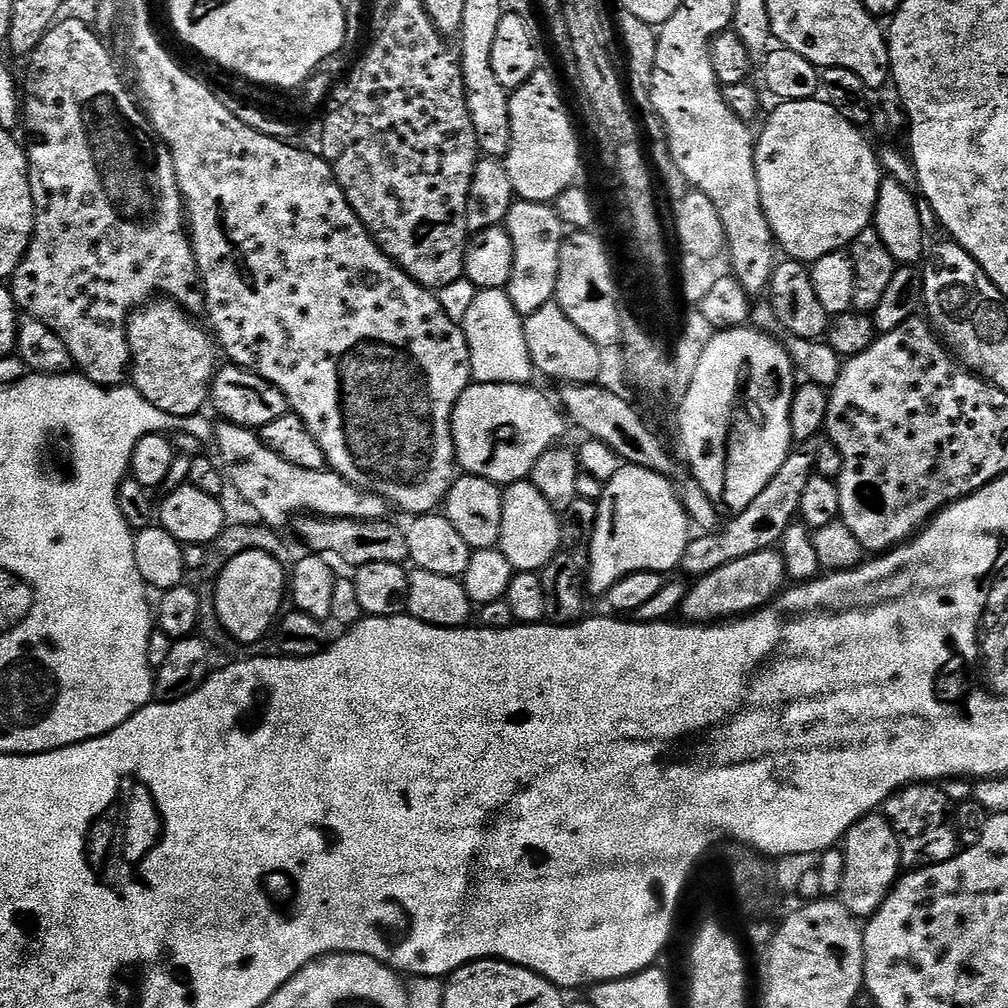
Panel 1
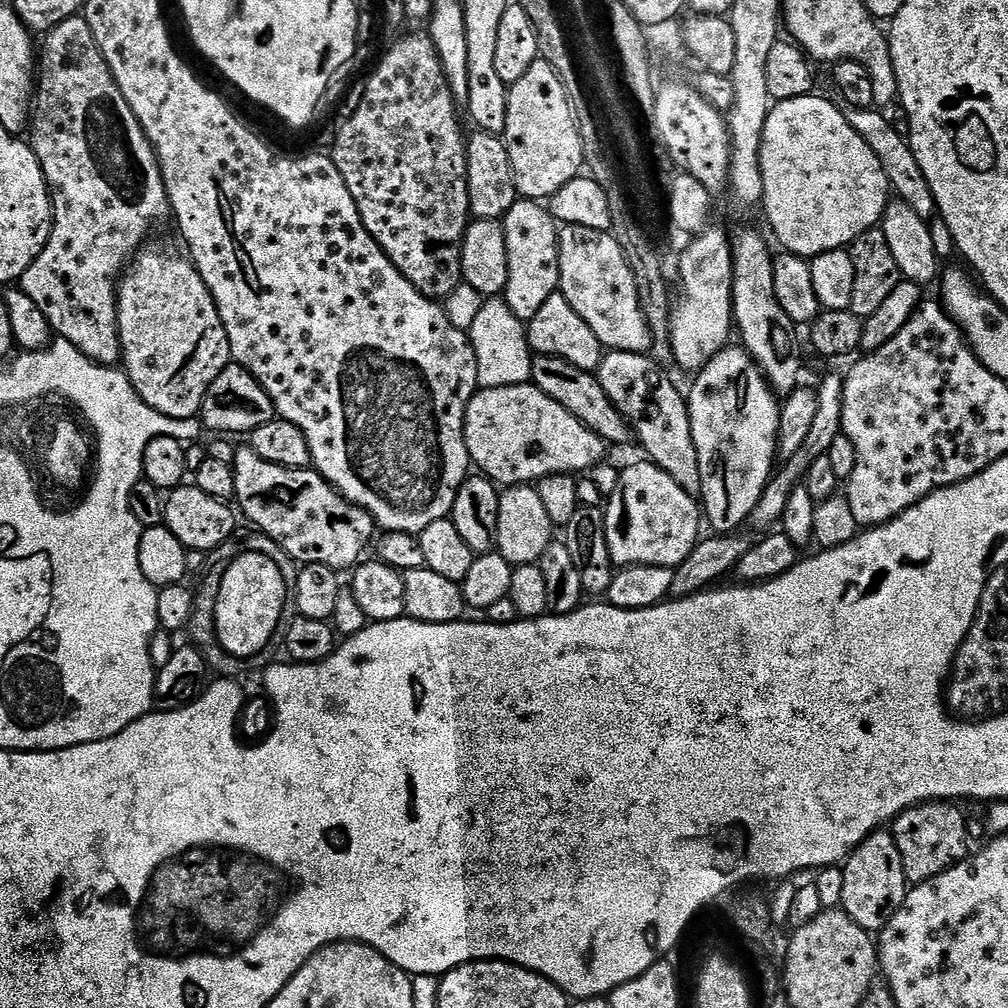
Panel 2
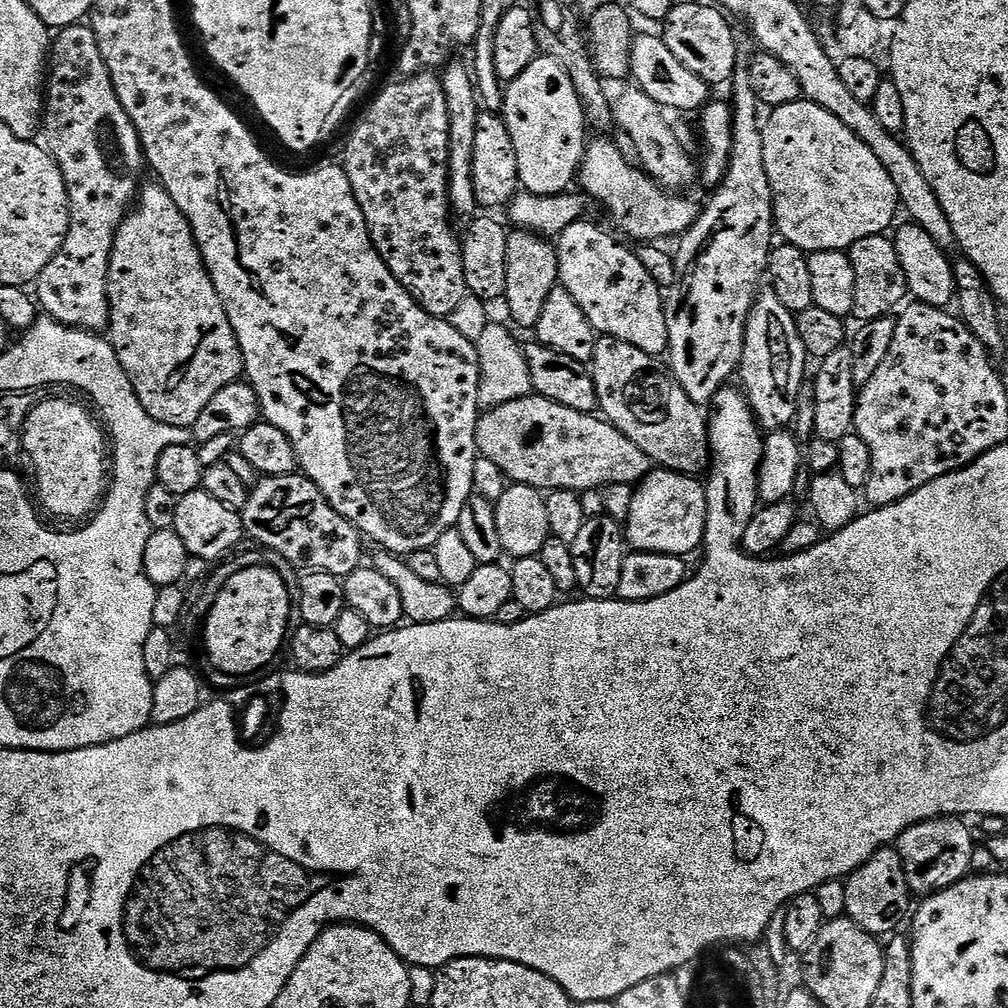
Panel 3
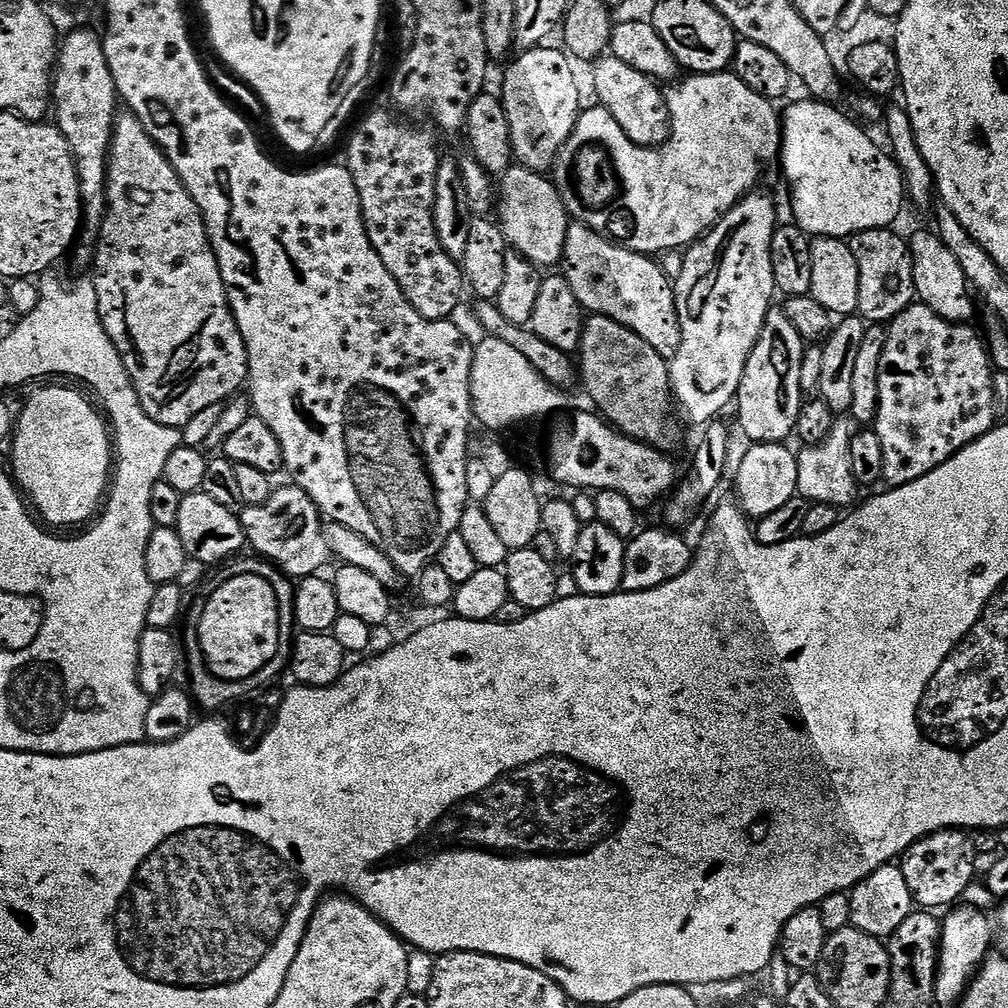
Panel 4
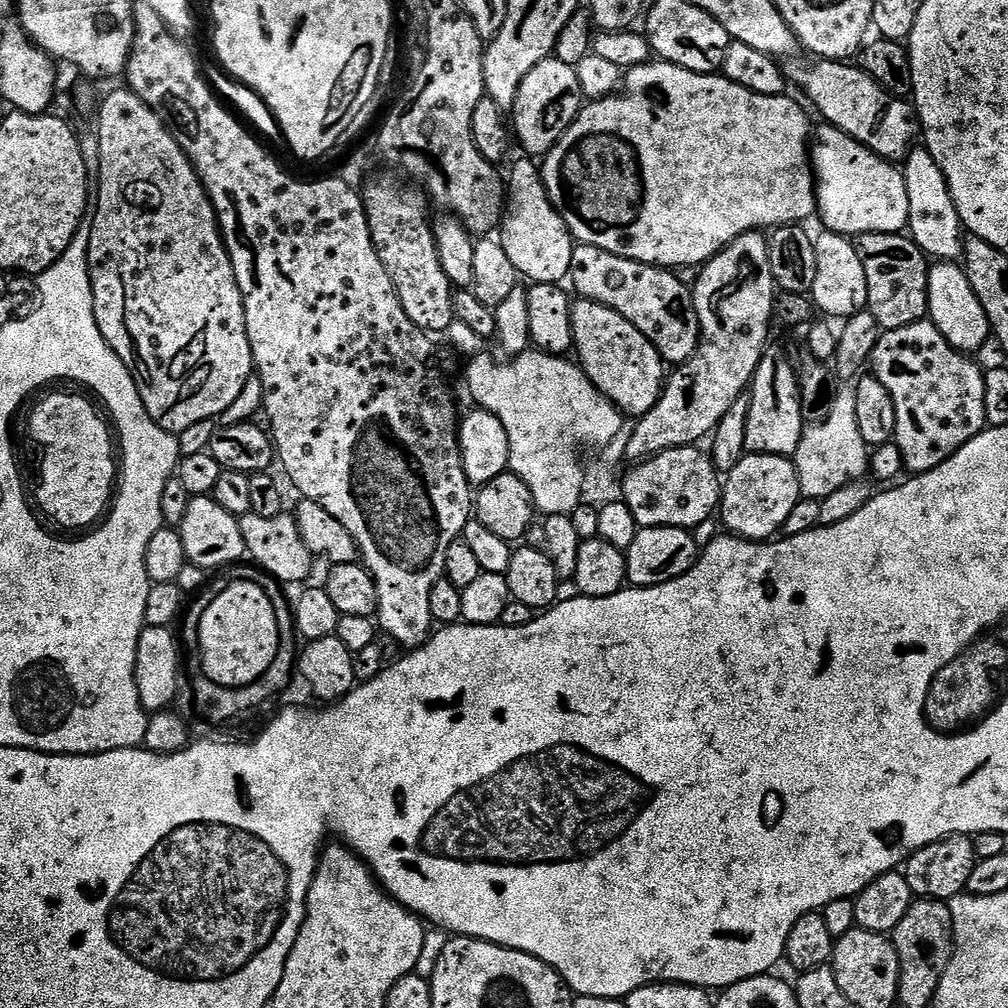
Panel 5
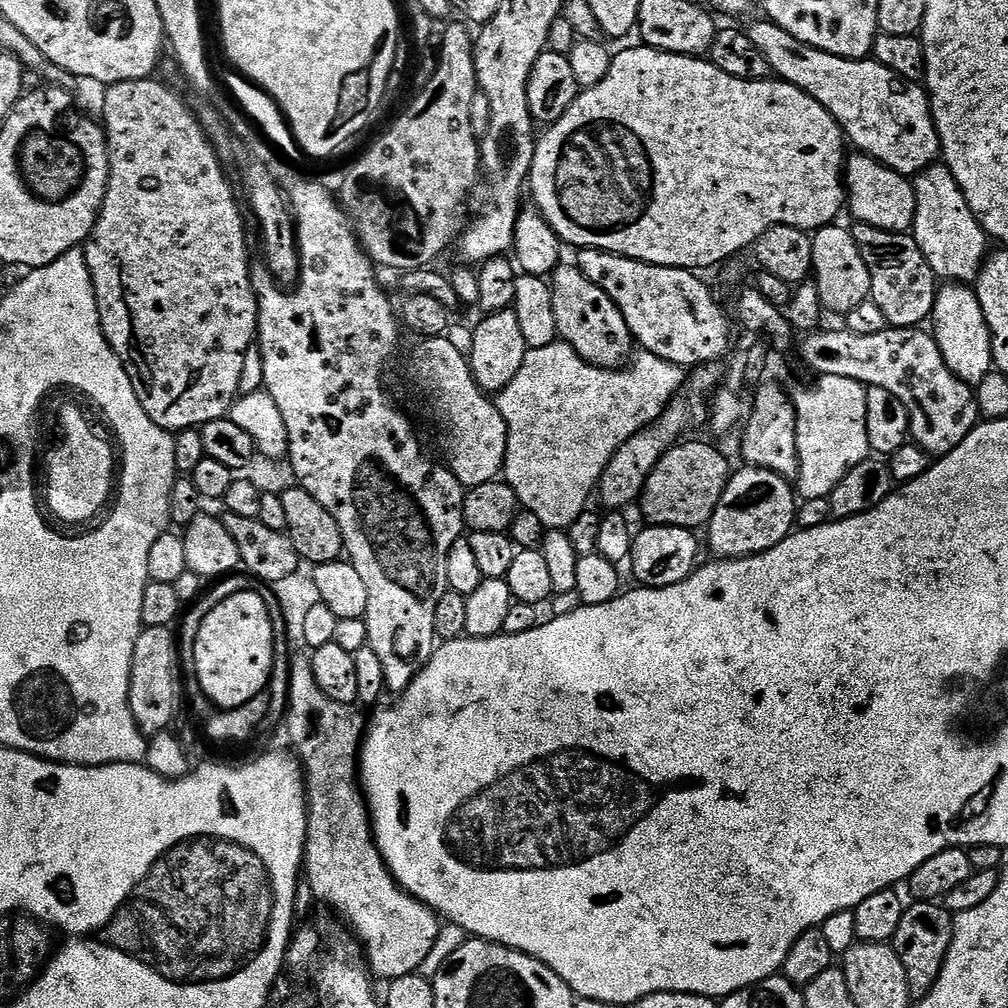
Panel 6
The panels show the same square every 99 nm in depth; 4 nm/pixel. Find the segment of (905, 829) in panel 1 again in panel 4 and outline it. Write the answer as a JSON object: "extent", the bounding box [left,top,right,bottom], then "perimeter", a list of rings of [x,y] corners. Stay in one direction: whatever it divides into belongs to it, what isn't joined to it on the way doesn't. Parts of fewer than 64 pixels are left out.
{"extent":[898,828,978,910],"perimeter":[[[948,828],[945,832],[924,836],[910,845],[898,866],[906,878],[906,886],[910,886],[913,901],[924,910],[941,910],[955,905],[955,900],[971,886],[976,876],[976,861],[978,855],[969,833]]]}

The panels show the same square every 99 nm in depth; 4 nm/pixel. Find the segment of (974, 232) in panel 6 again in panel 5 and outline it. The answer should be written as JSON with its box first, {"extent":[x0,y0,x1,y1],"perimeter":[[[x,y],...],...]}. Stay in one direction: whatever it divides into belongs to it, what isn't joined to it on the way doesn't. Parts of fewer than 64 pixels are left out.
{"extent":[902,146,962,261],"perimeter":[[[916,146],[904,157],[902,171],[906,182],[906,198],[910,198],[907,235],[933,261],[955,261],[962,252],[962,225],[942,170],[927,148]]]}

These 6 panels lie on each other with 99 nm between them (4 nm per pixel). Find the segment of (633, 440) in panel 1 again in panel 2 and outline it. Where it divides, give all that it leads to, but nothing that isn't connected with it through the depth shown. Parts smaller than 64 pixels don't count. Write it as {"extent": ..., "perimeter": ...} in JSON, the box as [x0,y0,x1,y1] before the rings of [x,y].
{"extent":[531,356,634,445],"perimeter":[[[536,356],[532,361],[531,381],[536,388],[542,390],[564,409],[570,410],[570,414],[574,414],[588,429],[594,430],[605,443],[609,445],[633,443],[634,433],[631,425],[609,402],[609,396],[602,390],[599,379],[593,373],[578,370],[576,366],[553,356]]]}

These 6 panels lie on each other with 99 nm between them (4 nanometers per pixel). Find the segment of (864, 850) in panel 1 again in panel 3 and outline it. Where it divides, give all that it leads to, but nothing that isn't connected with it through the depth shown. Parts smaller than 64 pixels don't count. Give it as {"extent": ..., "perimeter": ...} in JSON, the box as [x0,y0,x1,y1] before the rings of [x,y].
{"extent":[845,847,909,938],"perimeter":[[[895,847],[879,848],[861,868],[856,869],[851,876],[847,877],[845,892],[847,919],[853,920],[859,928],[877,938],[884,938],[895,933],[899,929],[896,927],[903,920],[905,923],[906,917],[909,915],[908,883],[906,882],[906,874],[902,870],[902,858],[897,854]]]}

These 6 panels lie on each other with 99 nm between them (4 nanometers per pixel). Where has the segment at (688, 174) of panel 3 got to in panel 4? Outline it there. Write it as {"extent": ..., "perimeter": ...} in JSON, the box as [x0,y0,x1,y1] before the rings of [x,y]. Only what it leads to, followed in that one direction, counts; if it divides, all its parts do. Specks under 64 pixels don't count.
{"extent":[598,58,670,145],"perimeter":[[[611,58],[601,59],[598,67],[605,76],[599,103],[614,118],[614,122],[618,122],[618,126],[622,126],[624,133],[637,145],[665,144],[670,131],[670,117],[665,93],[656,89],[659,88],[657,81]]]}

